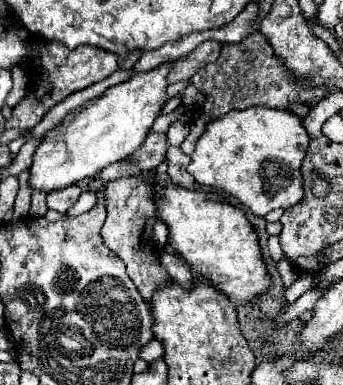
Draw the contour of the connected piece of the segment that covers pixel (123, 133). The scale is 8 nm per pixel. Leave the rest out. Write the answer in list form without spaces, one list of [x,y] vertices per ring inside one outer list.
[[[162,64],[156,70],[134,74],[130,80],[108,88],[100,98],[86,102],[84,108],[70,112],[38,146],[30,166],[32,188],[44,192],[66,188],[66,184],[94,176],[104,166],[120,162],[138,150],[168,102],[166,76],[170,70],[172,64]]]

